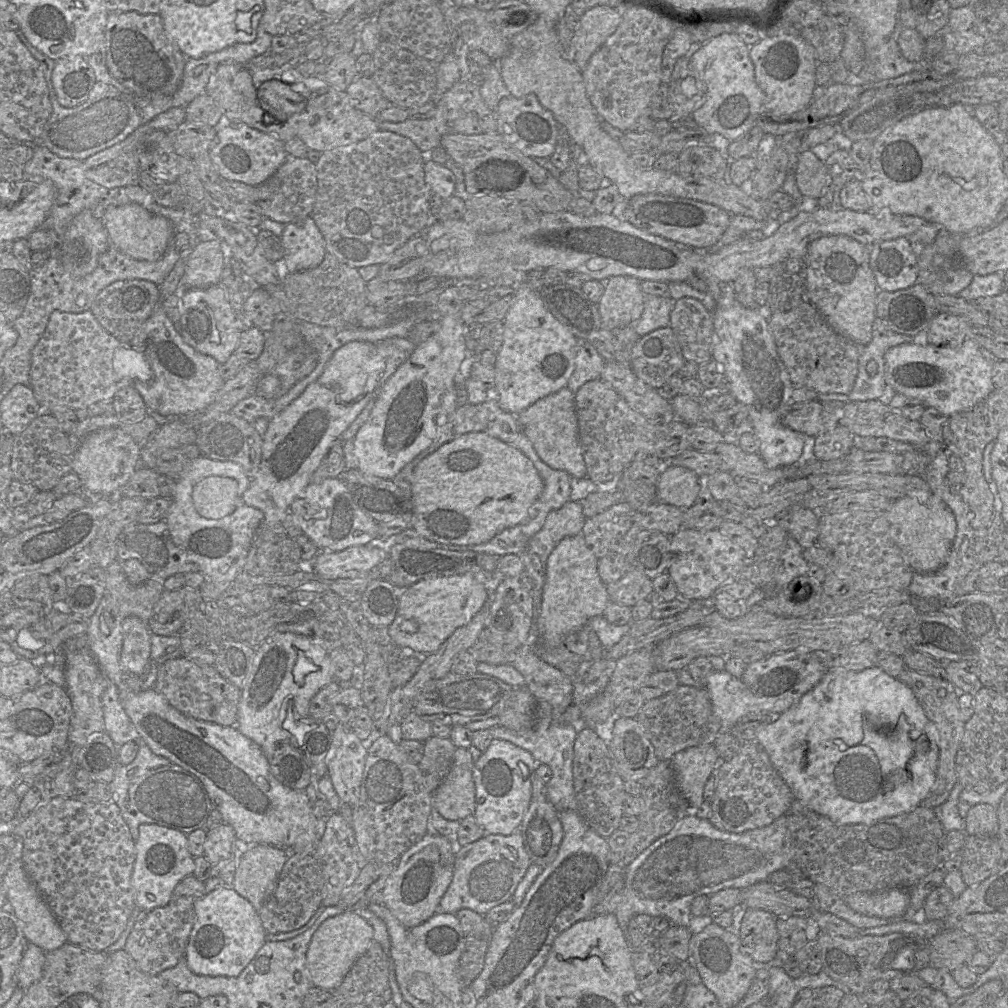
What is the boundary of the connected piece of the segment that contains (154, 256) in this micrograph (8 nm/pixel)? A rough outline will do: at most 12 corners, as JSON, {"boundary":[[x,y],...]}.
{"boundary":[[136,203],[108,207],[111,245],[158,260],[173,244],[170,221]]}

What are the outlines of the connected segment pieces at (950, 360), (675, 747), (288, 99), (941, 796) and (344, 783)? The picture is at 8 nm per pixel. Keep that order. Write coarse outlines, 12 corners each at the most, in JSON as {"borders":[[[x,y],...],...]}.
{"borders":[[[960,347],[888,349],[885,381],[947,417],[994,388],[994,357]],[[679,685],[637,717],[660,761],[713,744],[721,723],[703,686]],[[278,80],[261,84],[257,97],[277,121],[306,107],[300,94]],[[905,669],[940,735],[937,778],[921,803],[933,809],[958,782],[956,756],[966,724],[960,693],[945,678]],[[340,722],[327,773],[340,800],[357,804],[367,749]]]}

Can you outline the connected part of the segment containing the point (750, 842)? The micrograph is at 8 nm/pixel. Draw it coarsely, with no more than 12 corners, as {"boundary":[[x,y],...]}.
{"boundary":[[691,812],[626,867],[614,914],[696,935],[695,898],[793,859],[786,815],[732,833]]}

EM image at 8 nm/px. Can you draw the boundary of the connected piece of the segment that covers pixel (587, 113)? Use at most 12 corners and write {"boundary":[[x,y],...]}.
{"boundary":[[539,16],[499,69],[535,94],[624,199],[655,193],[769,218],[729,180],[637,167],[602,128],[582,71]]}

